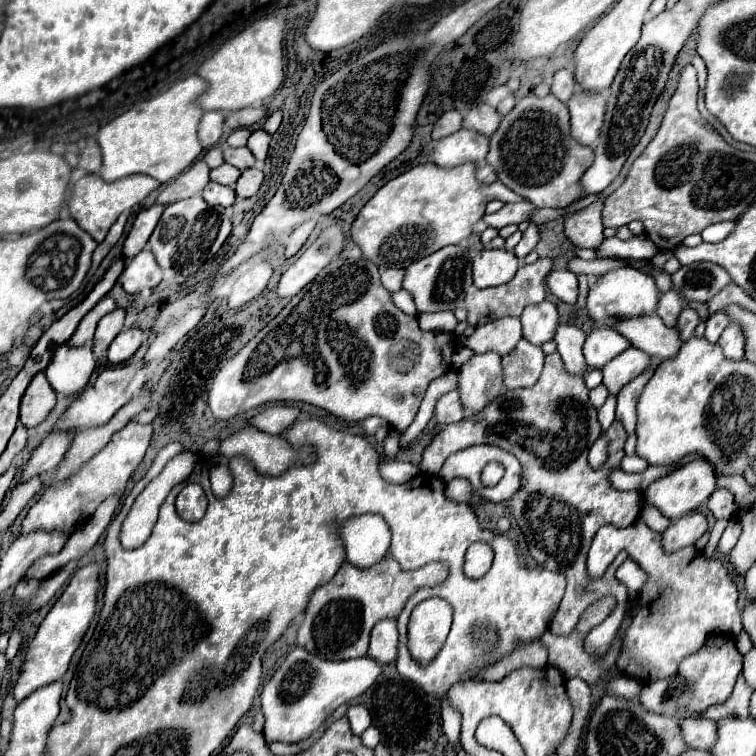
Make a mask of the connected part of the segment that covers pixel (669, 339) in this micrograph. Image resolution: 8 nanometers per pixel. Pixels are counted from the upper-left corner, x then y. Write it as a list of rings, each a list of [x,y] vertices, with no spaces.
[[[656,314],[628,318],[618,322],[614,328],[624,334],[632,346],[656,358],[674,358],[682,346],[680,332],[668,328]]]

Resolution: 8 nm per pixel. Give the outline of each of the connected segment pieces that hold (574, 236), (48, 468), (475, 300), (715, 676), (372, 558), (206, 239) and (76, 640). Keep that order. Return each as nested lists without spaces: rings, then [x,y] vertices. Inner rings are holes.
[[[596,200],[582,210],[564,214],[564,230],[574,246],[594,250],[604,240],[602,208],[604,208],[604,202]]]
[[[50,432],[42,444],[32,452],[30,460],[26,462],[20,482],[26,482],[34,476],[42,476],[52,472],[64,458],[68,446],[72,444],[74,434],[60,434],[60,432]]]
[[[538,258],[534,264],[526,264],[520,266],[516,276],[502,286],[496,288],[484,288],[484,290],[472,290],[472,294],[468,294],[466,298],[466,310],[468,310],[468,326],[476,328],[482,324],[488,324],[496,318],[502,316],[520,316],[522,310],[530,304],[540,304],[546,298],[546,276],[552,270],[552,260],[550,258]]]
[[[720,634],[720,636],[710,636],[708,642],[694,654],[686,656],[680,664],[678,674],[684,678],[692,678],[692,682],[696,682],[696,690],[692,696],[692,702],[688,704],[690,712],[704,712],[708,706],[714,704],[724,704],[728,700],[728,696],[734,690],[736,678],[742,670],[742,654],[736,650],[734,638],[728,634]]]
[[[378,514],[354,516],[342,522],[340,536],[346,544],[346,560],[358,568],[374,566],[390,548],[388,524]]]
[[[192,196],[186,200],[178,200],[164,210],[158,226],[154,228],[148,240],[148,246],[156,256],[160,268],[174,270],[182,276],[190,276],[218,252],[218,248],[228,238],[230,230],[232,222],[226,214],[226,208],[210,206],[208,202],[204,202],[202,196]]]
[[[86,564],[86,566],[78,568],[78,572],[72,576],[70,584],[62,592],[62,596],[56,600],[52,610],[42,620],[34,640],[28,644],[28,652],[26,652],[24,664],[20,668],[18,682],[14,686],[16,702],[22,702],[34,690],[38,690],[46,684],[52,684],[64,676],[72,654],[78,650],[86,630],[90,628],[90,624],[94,620],[98,588],[100,588],[100,568],[96,564]]]

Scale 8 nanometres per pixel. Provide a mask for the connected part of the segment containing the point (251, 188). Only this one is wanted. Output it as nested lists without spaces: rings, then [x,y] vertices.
[[[258,168],[244,170],[242,176],[236,182],[236,194],[240,198],[252,198],[260,190],[262,180],[264,180],[264,172],[262,170],[258,170]]]

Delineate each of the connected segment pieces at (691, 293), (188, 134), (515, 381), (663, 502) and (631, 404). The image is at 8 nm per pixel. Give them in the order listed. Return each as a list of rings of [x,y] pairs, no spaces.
[[[698,262],[682,266],[672,274],[672,284],[690,302],[708,302],[712,294],[718,294],[730,282],[728,274],[718,264]]]
[[[192,74],[166,92],[134,104],[128,112],[100,128],[96,136],[104,160],[100,176],[108,182],[128,174],[150,174],[160,182],[180,176],[204,150],[198,138],[198,122],[204,110],[198,106],[198,98],[206,90],[208,82],[198,74]]]
[[[520,340],[518,346],[502,358],[504,366],[504,386],[506,388],[530,388],[540,378],[544,368],[546,354],[540,346],[530,344],[528,340]]]
[[[696,458],[692,462],[688,462],[686,466],[654,480],[648,490],[644,492],[644,498],[648,504],[656,506],[666,518],[676,520],[684,514],[688,514],[690,510],[698,508],[704,500],[708,500],[708,496],[714,492],[716,488],[716,476],[714,476],[714,468],[704,460],[704,458]]]
[[[654,368],[646,370],[646,374],[640,374],[636,376],[632,382],[628,382],[620,394],[616,396],[618,400],[618,406],[616,406],[616,418],[622,422],[622,426],[626,428],[628,434],[634,434],[636,430],[636,404],[638,404],[638,398],[642,394],[642,388],[644,384],[650,380],[650,374],[654,374]]]

